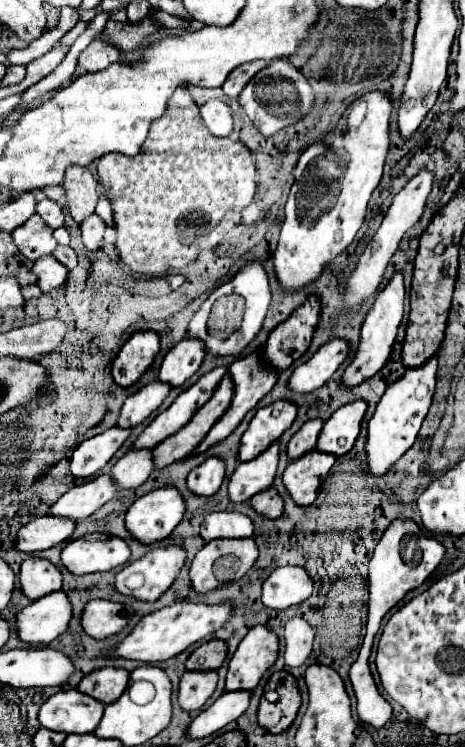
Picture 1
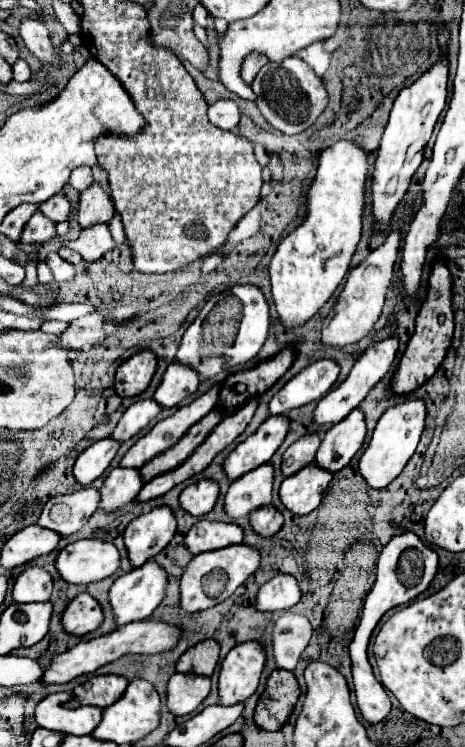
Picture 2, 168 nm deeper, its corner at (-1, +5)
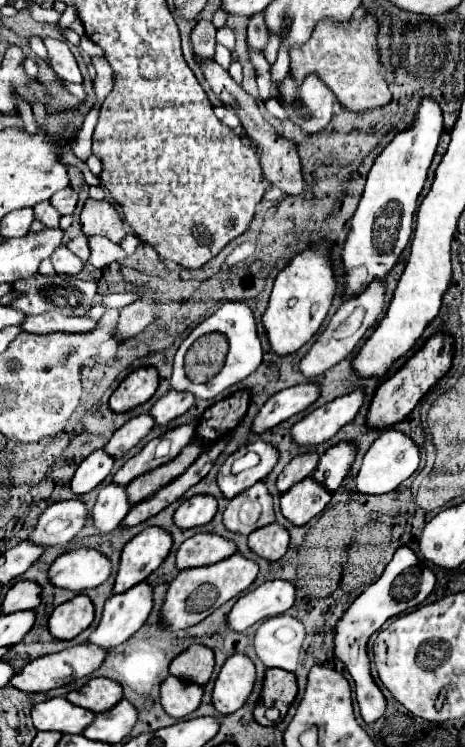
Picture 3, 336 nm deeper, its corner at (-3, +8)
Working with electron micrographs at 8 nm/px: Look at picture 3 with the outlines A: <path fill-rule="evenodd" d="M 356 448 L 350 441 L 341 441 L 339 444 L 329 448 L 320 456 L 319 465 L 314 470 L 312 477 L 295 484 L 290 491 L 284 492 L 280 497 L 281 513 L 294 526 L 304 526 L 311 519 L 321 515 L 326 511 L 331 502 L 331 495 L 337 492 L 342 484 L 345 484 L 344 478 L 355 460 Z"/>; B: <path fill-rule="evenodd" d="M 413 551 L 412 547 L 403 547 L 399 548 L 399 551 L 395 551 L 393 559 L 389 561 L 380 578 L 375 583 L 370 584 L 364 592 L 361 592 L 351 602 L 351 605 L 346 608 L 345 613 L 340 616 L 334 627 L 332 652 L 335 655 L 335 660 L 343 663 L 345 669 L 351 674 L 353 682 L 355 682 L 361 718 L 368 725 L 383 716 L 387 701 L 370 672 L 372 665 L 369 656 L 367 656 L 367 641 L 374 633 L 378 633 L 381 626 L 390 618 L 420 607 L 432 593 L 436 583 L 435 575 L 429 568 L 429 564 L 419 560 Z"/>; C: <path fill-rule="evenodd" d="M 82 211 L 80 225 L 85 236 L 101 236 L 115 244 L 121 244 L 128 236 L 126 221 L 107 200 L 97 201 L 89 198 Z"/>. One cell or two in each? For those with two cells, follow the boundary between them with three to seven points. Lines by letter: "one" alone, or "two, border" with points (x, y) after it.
A: two, border (311, 479), (320, 483), (331, 494)
B: one
C: one

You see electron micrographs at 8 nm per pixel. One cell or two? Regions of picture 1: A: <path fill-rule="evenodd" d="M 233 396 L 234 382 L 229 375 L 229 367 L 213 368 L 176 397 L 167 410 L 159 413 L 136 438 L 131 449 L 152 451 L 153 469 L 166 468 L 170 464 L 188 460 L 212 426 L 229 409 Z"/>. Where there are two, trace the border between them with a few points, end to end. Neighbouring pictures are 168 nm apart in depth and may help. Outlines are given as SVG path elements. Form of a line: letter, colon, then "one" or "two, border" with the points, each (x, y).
A: two, border (228, 374), (191, 418), (180, 429), (158, 443), (153, 451)

